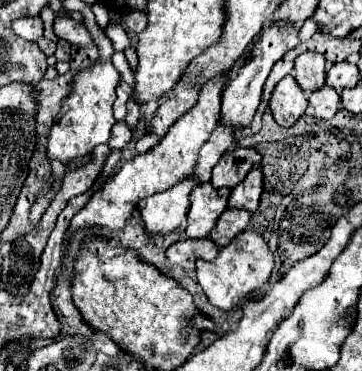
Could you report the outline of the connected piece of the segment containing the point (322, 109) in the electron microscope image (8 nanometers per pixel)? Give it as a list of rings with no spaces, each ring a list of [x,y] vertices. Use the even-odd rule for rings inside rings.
[[[321,87],[319,91],[313,91],[309,95],[309,103],[315,111],[315,117],[319,119],[333,119],[335,113],[339,111],[339,93],[333,89],[333,87]]]

